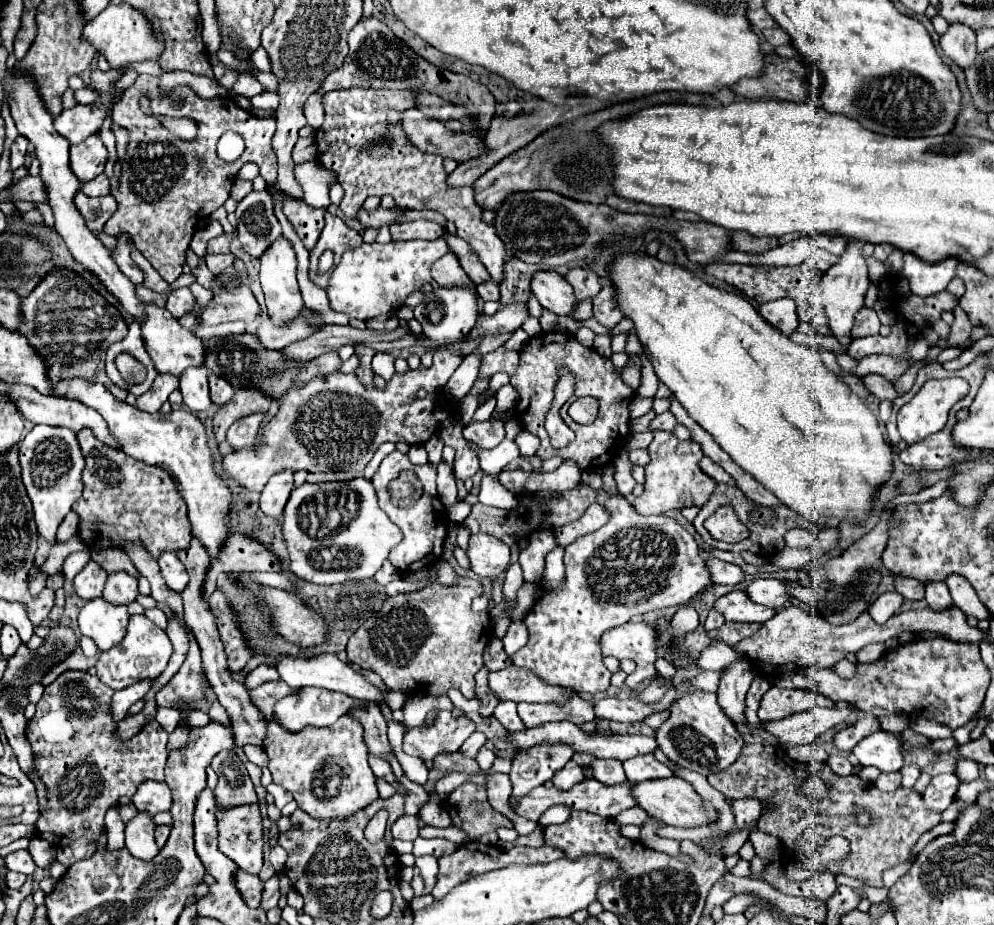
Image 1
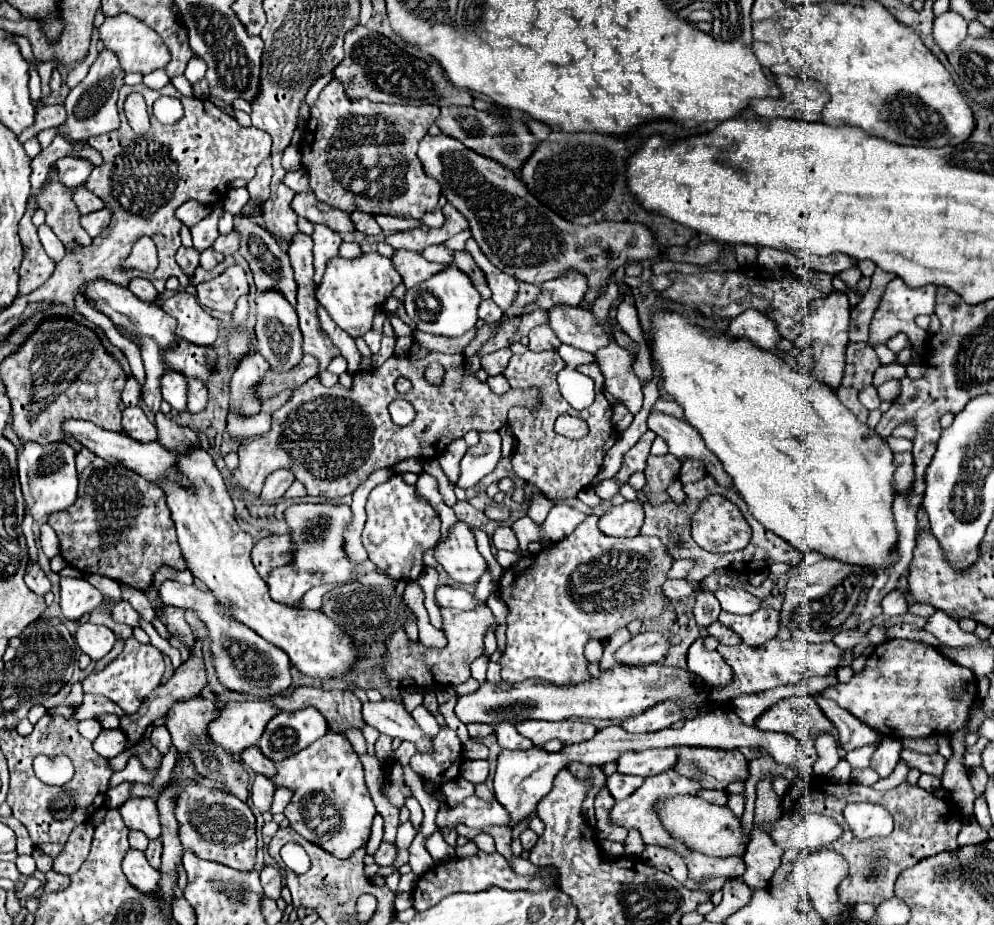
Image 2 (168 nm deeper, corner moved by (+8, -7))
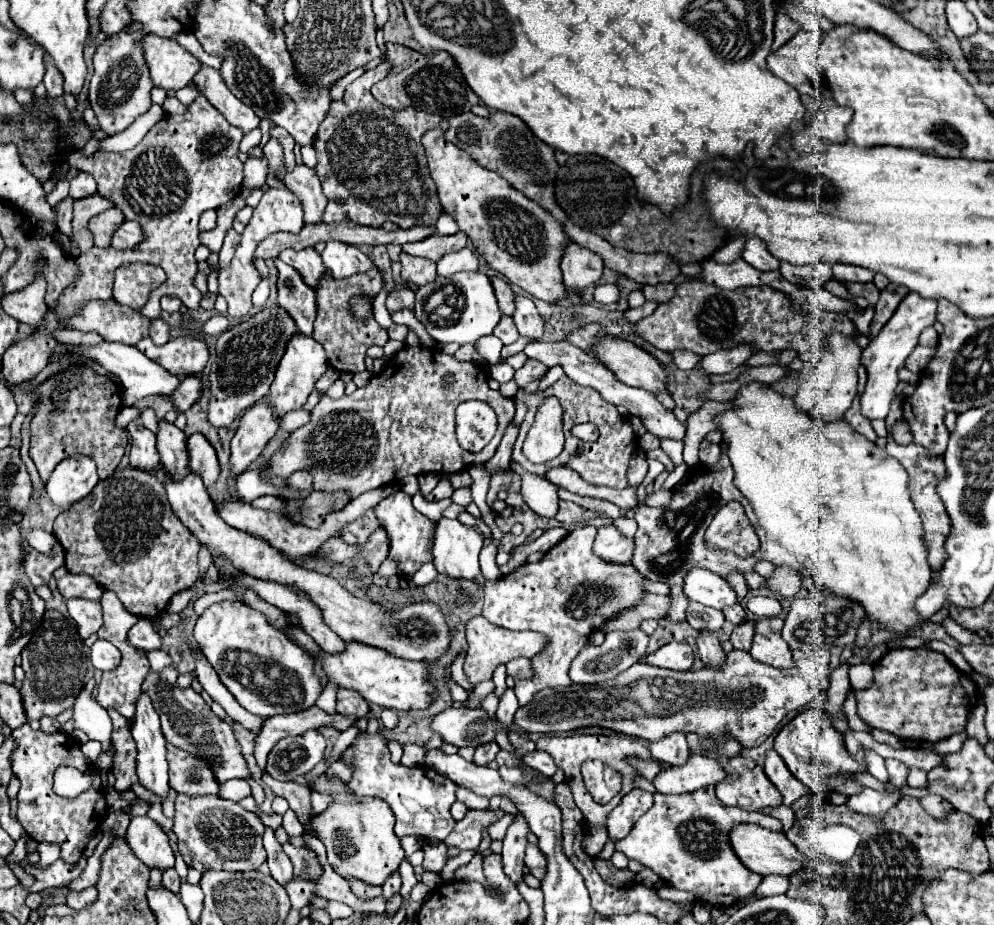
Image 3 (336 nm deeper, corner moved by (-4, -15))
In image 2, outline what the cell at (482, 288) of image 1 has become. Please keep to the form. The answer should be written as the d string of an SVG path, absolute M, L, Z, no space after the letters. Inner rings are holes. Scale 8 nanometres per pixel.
M482 300L480 308L478 308L478 316L480 316L480 320L484 320L486 324L500 322L502 314L504 314L504 312L494 304L494 300Z

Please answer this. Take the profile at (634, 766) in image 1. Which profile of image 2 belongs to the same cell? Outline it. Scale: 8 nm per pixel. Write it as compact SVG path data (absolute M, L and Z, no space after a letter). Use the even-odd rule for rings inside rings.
M616 772L616 774L608 776L606 788L608 788L608 792L612 794L614 800L624 800L624 798L628 798L636 788L640 788L642 782L644 782L644 778L640 778L640 776L624 776L624 774Z

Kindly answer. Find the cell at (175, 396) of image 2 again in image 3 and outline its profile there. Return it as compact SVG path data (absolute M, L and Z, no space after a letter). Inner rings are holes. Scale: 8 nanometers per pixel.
M104 342L98 346L66 346L60 344L54 352L62 352L62 350L74 350L78 354L82 354L84 358L96 360L100 362L108 372L112 372L114 376L120 378L122 382L122 390L124 390L124 406L132 406L136 400L150 396L150 394L160 394L160 396L172 396L176 392L176 388L180 386L178 376L166 372L160 364L156 364L154 360L150 360L148 356L144 356L140 350L136 350L134 346L124 346L124 344L114 344L114 342Z

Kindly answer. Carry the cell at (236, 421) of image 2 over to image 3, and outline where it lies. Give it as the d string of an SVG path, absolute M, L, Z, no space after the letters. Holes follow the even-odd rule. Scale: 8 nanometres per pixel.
M292 410L288 414L284 414L280 418L280 430L282 432L292 432L296 428L300 428L302 424L306 424L310 420L310 412L306 410Z

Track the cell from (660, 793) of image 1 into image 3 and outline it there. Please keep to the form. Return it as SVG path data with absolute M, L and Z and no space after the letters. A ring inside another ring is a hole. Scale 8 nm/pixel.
M736 824L736 826L732 826L732 830L730 830L730 846L736 852L736 856L740 858L740 862L748 870L752 870L752 872L756 872L760 876L768 876L768 874L790 876L798 868L806 866L804 856L784 836L784 832L772 832L772 830L766 830L762 826L756 826L756 824Z

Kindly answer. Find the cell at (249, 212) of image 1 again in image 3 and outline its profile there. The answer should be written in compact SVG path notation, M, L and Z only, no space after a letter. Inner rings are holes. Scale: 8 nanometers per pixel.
M274 258L274 266L278 268L278 306L294 318L300 332L312 334L316 318L314 290L304 282L300 272L284 264L280 258Z

